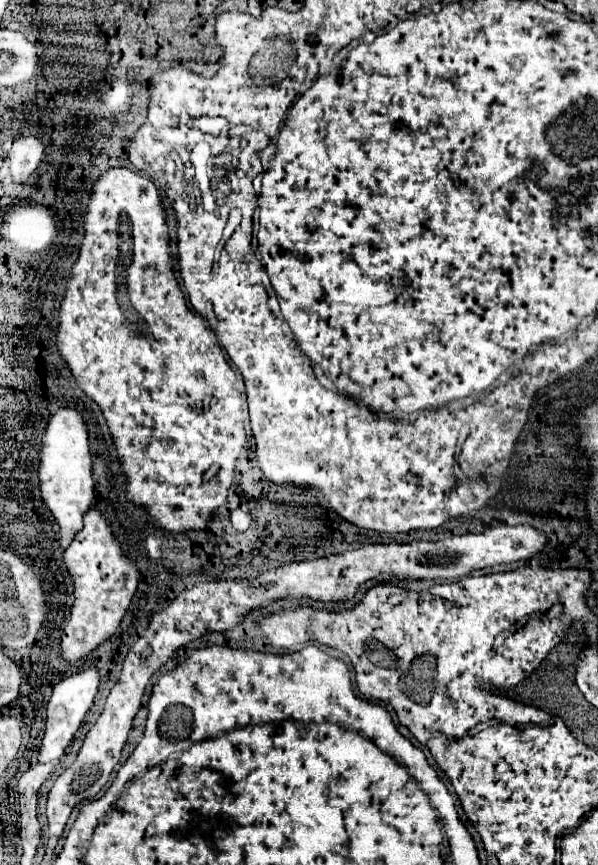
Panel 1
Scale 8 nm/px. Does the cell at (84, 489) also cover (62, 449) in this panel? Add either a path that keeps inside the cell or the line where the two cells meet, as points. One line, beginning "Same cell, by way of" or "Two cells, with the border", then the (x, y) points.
Same cell, by way of (85, 482)

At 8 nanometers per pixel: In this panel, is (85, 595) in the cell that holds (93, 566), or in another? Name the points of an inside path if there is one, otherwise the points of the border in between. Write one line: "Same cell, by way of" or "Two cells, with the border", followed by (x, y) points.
Same cell, by way of (92, 581)

